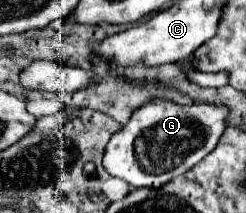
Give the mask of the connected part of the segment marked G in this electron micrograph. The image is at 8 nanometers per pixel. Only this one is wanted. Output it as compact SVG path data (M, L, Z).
M146 101L128 125L112 135L104 153L104 169L132 187L156 189L200 163L218 143L226 129L228 109L208 103L176 105L172 101Z

